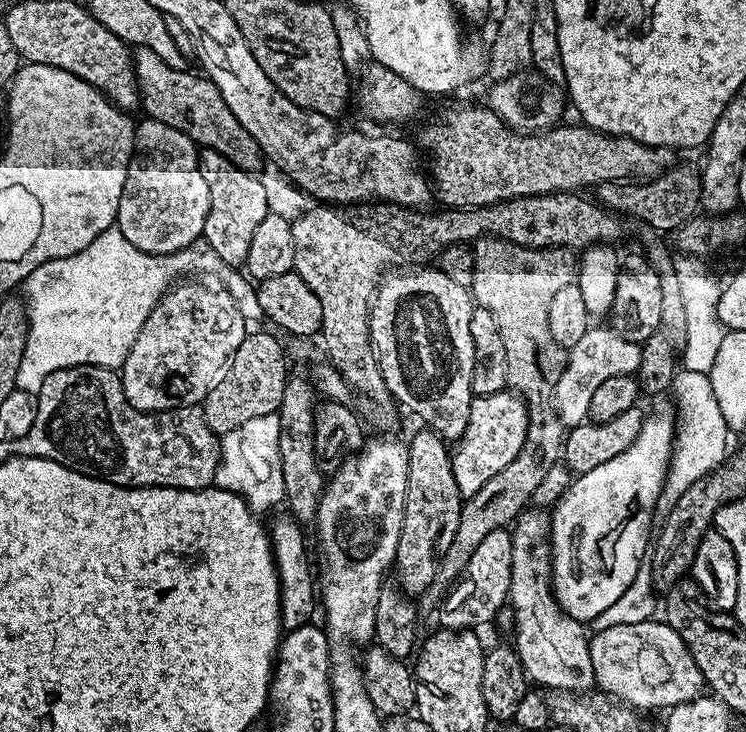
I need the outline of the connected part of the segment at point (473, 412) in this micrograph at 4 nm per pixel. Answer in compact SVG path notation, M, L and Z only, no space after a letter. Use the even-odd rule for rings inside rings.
M511 390L473 399L470 406L470 422L451 449L454 482L458 482L461 497L478 494L478 490L482 490L482 486L486 486L486 482L490 482L490 478L498 474L498 470L510 466L510 462L518 458L522 442L526 442L527 425L528 407L519 395Z

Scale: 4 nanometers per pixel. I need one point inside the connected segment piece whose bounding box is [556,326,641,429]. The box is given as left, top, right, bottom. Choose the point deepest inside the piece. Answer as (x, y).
(601, 353)

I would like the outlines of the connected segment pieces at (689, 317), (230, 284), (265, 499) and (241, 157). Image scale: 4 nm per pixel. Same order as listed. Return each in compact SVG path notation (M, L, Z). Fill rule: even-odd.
M680 252L673 257L673 262L682 303L685 306L686 338L682 345L684 354L682 356L681 353L680 356L682 366L699 373L708 373L713 368L715 355L718 354L718 349L722 346L722 340L727 332L717 318L722 284L710 274L705 266L707 263L701 257Z
M113 226L98 234L86 250L38 266L26 281L29 329L26 354L22 354L22 366L18 366L17 389L35 394L54 370L79 364L123 369L146 318L150 318L150 310L181 278L200 278L203 272L220 272L223 291L234 298L245 321L261 319L257 285L243 271L225 266L203 238L177 252L155 256L130 246Z
M277 413L252 418L220 438L220 462L213 483L239 494L257 516L284 500L280 438L281 420Z
M136 48L134 63L142 108L148 111L145 113L151 119L182 130L182 134L189 136L201 149L213 148L242 170L250 173L257 171L256 167L262 164L260 147L254 138L250 138L250 134L246 134L242 122L238 122L230 106L226 106L226 98L222 98L212 80L203 74L195 76L189 70L162 62L162 58L158 58L158 54L149 48Z

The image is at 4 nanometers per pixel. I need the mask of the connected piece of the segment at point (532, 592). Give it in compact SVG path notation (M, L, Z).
M532 506L516 517L510 528L510 609L516 615L514 647L529 681L541 680L545 689L592 690L598 681L590 658L590 632L562 610L552 591L552 518L543 507Z

